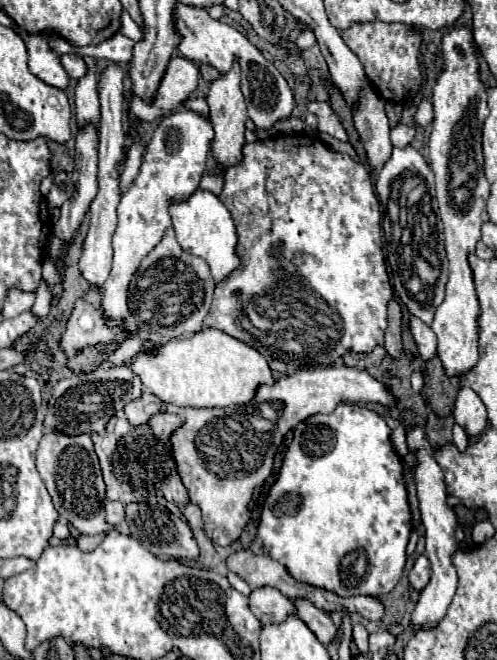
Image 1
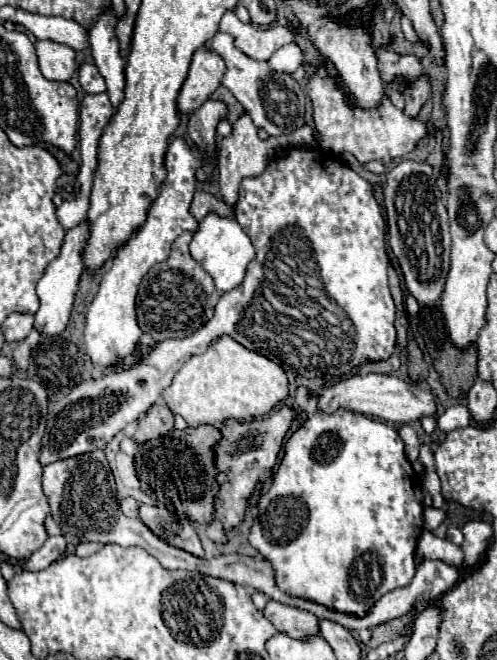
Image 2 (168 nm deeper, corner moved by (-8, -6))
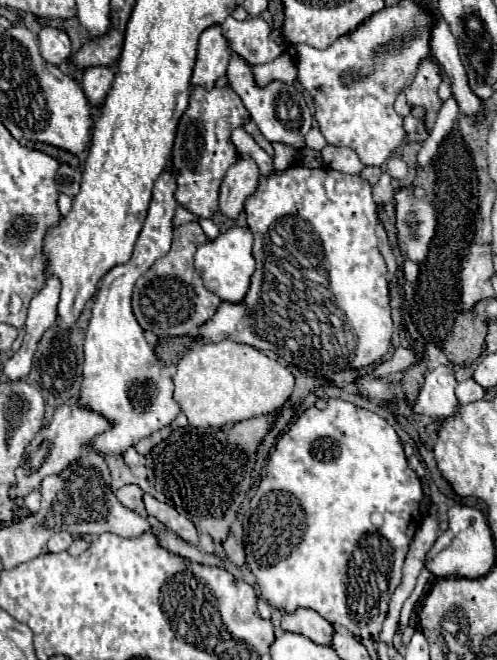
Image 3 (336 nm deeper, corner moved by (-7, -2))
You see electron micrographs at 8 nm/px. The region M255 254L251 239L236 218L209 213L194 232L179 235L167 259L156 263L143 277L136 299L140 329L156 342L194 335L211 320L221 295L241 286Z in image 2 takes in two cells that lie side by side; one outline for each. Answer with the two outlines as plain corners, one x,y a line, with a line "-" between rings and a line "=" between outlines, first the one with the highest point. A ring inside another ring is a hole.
209,213
199,222
199,227
193,232
189,248
191,257
211,275
215,288
221,294
241,286
248,264
256,254
251,239
241,229
236,218
219,217
215,213
=
184,231
183,234
172,243
170,255
161,263
156,263
143,277
138,288
136,299
137,322
144,334
150,335
156,342
165,339
181,339
194,335
214,315
214,310
219,302
221,293
217,291
211,275
193,259
190,255
189,244
192,241
192,231

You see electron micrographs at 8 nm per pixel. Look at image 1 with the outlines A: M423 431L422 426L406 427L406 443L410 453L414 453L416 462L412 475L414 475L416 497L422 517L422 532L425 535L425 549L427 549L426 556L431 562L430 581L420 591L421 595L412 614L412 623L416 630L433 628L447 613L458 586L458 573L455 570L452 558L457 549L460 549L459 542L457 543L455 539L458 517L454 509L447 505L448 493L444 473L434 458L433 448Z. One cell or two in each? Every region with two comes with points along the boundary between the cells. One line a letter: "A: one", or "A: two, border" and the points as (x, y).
A: one

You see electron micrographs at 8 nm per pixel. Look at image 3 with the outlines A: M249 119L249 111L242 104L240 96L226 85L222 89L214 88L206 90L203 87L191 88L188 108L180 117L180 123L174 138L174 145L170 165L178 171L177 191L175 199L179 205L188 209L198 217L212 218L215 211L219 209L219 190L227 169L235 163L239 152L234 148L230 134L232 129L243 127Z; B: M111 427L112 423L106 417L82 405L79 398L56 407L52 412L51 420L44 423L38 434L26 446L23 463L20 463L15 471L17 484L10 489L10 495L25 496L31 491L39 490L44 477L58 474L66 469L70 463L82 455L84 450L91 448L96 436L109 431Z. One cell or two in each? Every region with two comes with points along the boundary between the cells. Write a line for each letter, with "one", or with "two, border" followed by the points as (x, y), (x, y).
A: one
B: one

